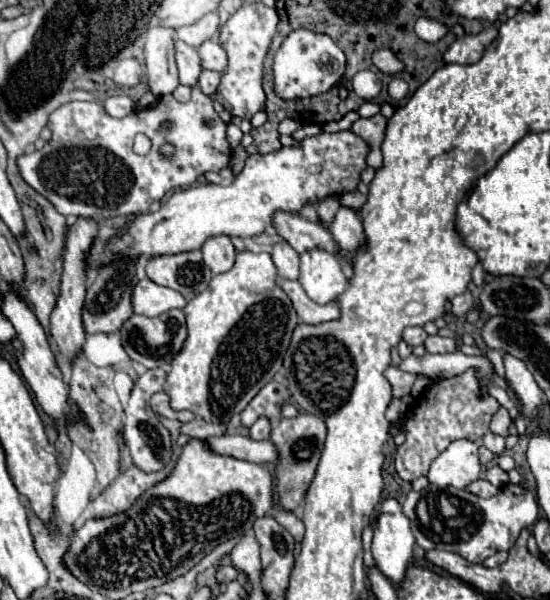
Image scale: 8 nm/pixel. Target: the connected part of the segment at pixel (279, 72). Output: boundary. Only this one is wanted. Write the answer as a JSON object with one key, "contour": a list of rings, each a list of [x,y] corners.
{"contour":[[[294,30],[278,50],[274,62],[274,90],[284,100],[296,98],[310,98],[328,92],[334,84],[342,80],[346,72],[346,58],[344,52],[326,36],[326,34],[312,34],[310,30]]]}

